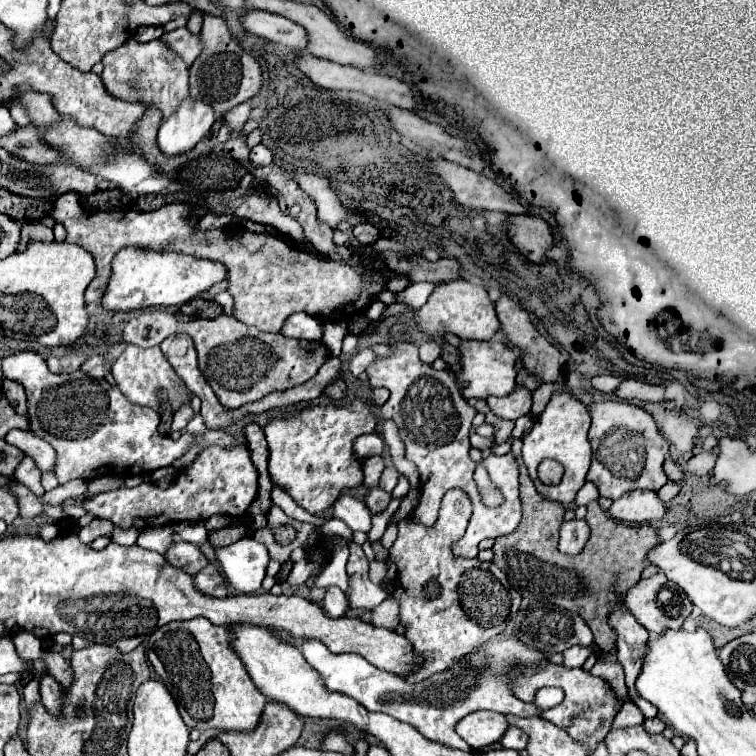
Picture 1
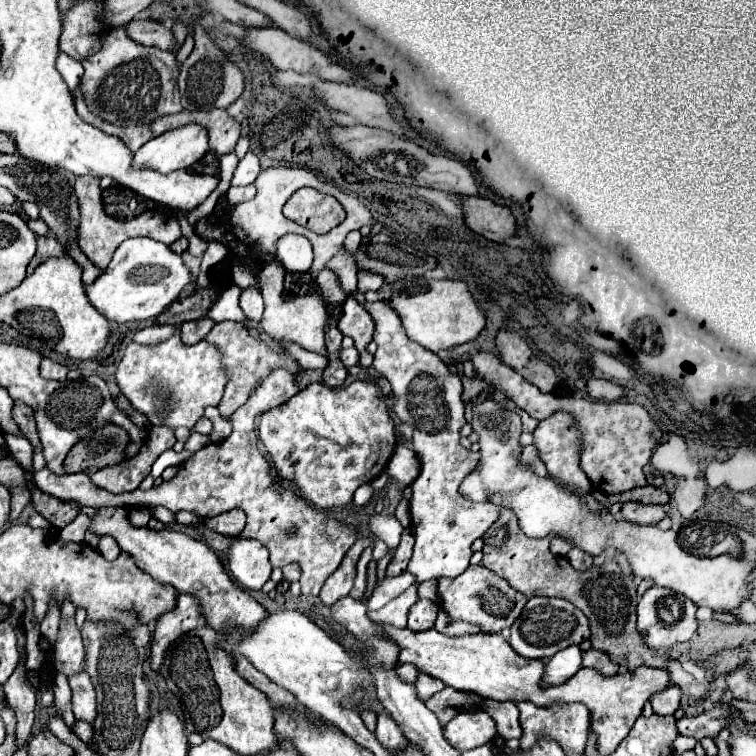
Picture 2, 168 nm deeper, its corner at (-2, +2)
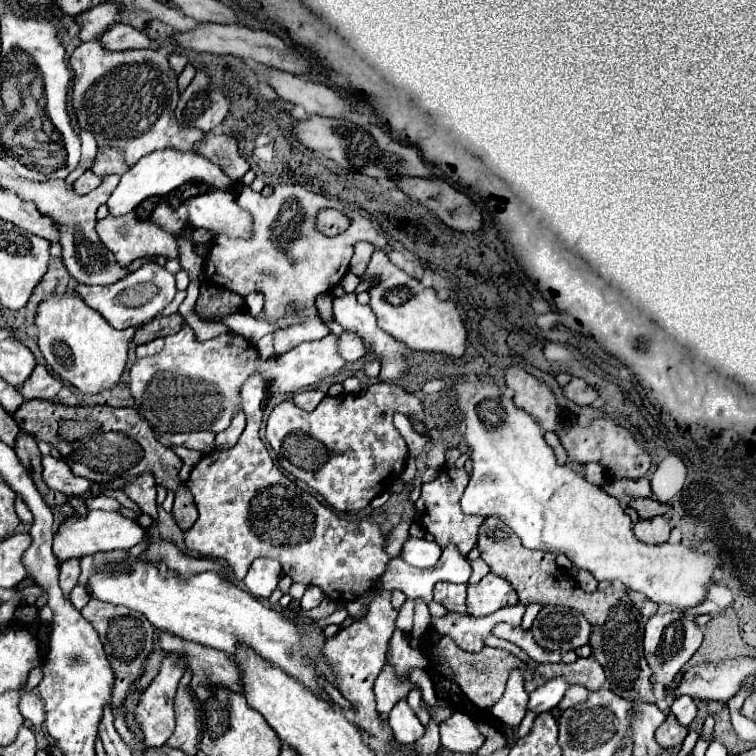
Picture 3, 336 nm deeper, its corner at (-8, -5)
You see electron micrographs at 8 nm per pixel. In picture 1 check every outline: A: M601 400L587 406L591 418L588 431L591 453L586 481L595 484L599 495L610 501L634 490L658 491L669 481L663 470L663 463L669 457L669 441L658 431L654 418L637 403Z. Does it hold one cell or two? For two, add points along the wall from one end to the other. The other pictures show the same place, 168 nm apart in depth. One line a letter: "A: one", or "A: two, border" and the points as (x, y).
A: one

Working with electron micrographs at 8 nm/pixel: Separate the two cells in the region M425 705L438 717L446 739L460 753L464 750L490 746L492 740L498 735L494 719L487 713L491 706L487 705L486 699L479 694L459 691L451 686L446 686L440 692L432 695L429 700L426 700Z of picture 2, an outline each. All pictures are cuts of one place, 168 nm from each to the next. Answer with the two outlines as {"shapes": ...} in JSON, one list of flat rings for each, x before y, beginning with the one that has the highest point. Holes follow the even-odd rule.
{"shapes":[[[451,686,432,695,425,701,426,708,433,712,442,727,450,723,454,716,464,711,488,711,491,706,487,705,486,699,479,694,469,691,459,691]],[[464,711,443,727,445,737,458,750,490,746,497,735,494,719,487,711]]]}

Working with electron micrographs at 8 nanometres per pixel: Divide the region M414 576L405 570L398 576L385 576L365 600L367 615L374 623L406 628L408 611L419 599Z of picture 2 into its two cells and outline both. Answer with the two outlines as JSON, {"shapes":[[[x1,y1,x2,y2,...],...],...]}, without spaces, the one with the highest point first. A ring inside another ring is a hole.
{"shapes":[[[405,570,405,572,401,572,398,576,392,576,391,578,385,576,380,583,376,584,370,597,365,600,367,611,379,610,385,606,388,601,400,596,411,584,416,583,414,576,409,570]],[[411,584,394,599,388,601,385,606,376,611,367,611,368,617,374,623,385,623,395,626,395,628,406,628,408,611,419,599,417,585]]]}

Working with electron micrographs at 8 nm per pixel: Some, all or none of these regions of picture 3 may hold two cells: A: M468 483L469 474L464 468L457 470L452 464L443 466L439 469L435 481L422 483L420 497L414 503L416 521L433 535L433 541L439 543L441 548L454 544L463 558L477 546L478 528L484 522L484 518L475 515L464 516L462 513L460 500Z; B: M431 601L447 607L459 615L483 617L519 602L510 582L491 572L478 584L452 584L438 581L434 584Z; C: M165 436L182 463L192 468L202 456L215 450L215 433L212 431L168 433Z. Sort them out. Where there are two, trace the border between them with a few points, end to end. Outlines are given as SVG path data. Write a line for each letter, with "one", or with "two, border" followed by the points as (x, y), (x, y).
A: one
B: two, border (468, 584), (466, 588), (466, 608), (470, 614)
C: two, border (171, 446), (178, 444), (186, 448), (195, 448), (203, 455)

